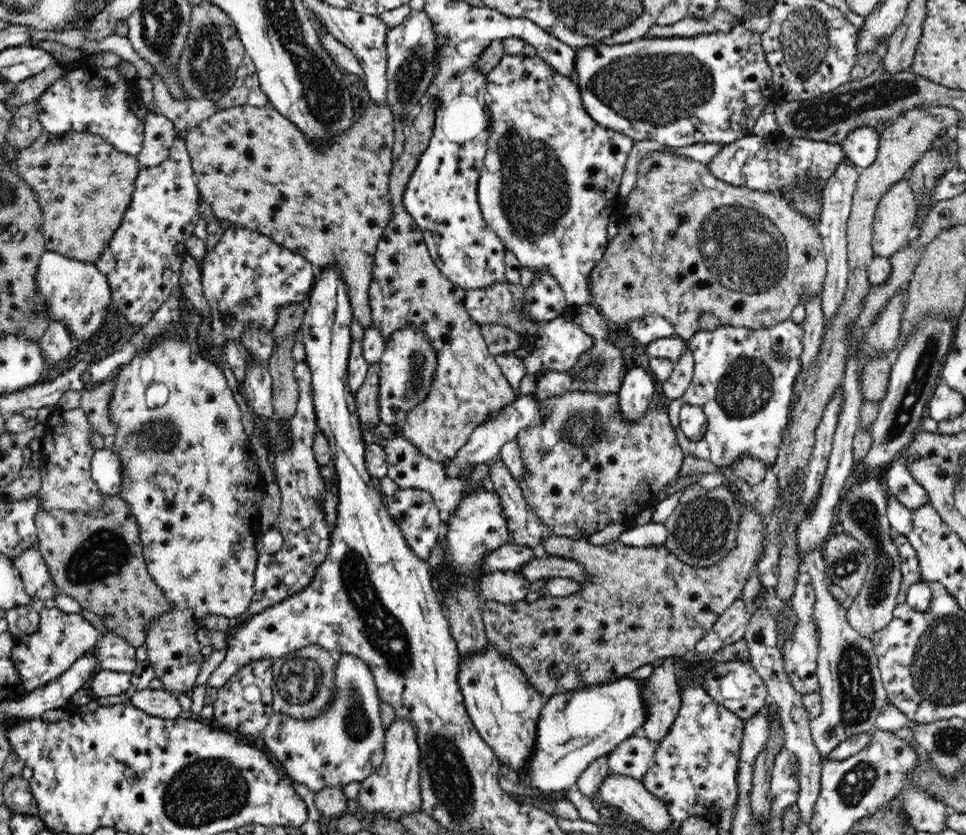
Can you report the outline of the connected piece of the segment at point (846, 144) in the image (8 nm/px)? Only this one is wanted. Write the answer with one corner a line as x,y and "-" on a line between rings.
862,125
853,129
842,140
842,147
845,158
849,158
856,167
863,169
874,162
880,136
876,132
876,127

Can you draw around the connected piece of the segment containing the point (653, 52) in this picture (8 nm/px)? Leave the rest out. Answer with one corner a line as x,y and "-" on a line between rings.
742,20
737,22
736,29
730,31
729,34
710,34
698,35
695,38
647,38
626,42
624,44
616,44
612,46
604,44
596,44
596,46
582,46
575,48
576,62
574,62
574,72
578,78
578,85
581,92
583,108
593,121
608,130
627,135
632,141
654,140
664,147
674,149
690,146
698,142
718,142
719,144
732,144
740,138
754,135
753,128
757,118
762,114
766,103
776,102
776,98
772,86
772,70
765,58
763,45
761,44
761,36
756,32
750,31

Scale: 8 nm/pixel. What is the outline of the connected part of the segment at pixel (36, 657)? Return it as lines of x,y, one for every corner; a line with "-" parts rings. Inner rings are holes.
39,606
39,618
37,632
15,635
10,653
11,663
27,693
62,674
77,658
94,647
100,637
94,626
82,615
65,614
58,607

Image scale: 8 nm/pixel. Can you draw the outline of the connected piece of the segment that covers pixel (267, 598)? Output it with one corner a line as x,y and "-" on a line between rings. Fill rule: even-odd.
304,360
297,362
294,372
297,375
299,386
299,400
296,414
290,419
292,446
287,454
271,457
275,482
281,491
281,510
277,526
283,536
283,546
279,552
274,554
260,551
254,573
252,602
244,614
238,619
232,620
232,624
237,624
237,626
244,620
248,620
252,614
258,614
258,612
266,610
265,608
274,606
286,598
306,590
316,576
316,568
326,562
331,550
331,532
324,521
324,513
318,509
318,500
322,498
326,487
323,476
320,474
321,467
312,448
319,428
312,398
311,368
-
290,570
298,576
298,581
292,586
284,584
282,579
284,574

